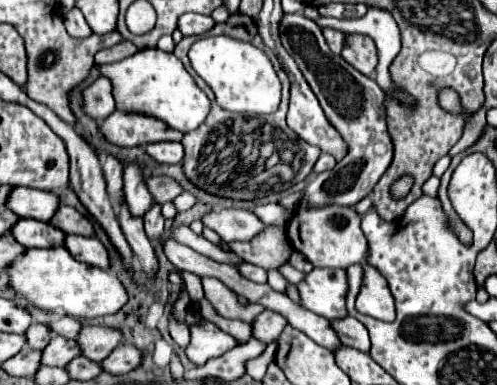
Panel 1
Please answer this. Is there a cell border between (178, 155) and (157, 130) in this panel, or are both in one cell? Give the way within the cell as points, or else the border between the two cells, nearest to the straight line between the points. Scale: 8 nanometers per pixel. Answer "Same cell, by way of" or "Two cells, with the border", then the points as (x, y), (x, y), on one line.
Two cells, with the border (146, 146), (147, 144), (159, 143), (164, 141), (182, 142)

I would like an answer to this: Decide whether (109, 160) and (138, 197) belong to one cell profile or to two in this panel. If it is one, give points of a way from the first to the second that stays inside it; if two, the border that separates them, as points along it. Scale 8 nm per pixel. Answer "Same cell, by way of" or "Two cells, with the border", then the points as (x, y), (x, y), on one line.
Two cells, with the border (123, 164), (122, 177), (125, 200)

